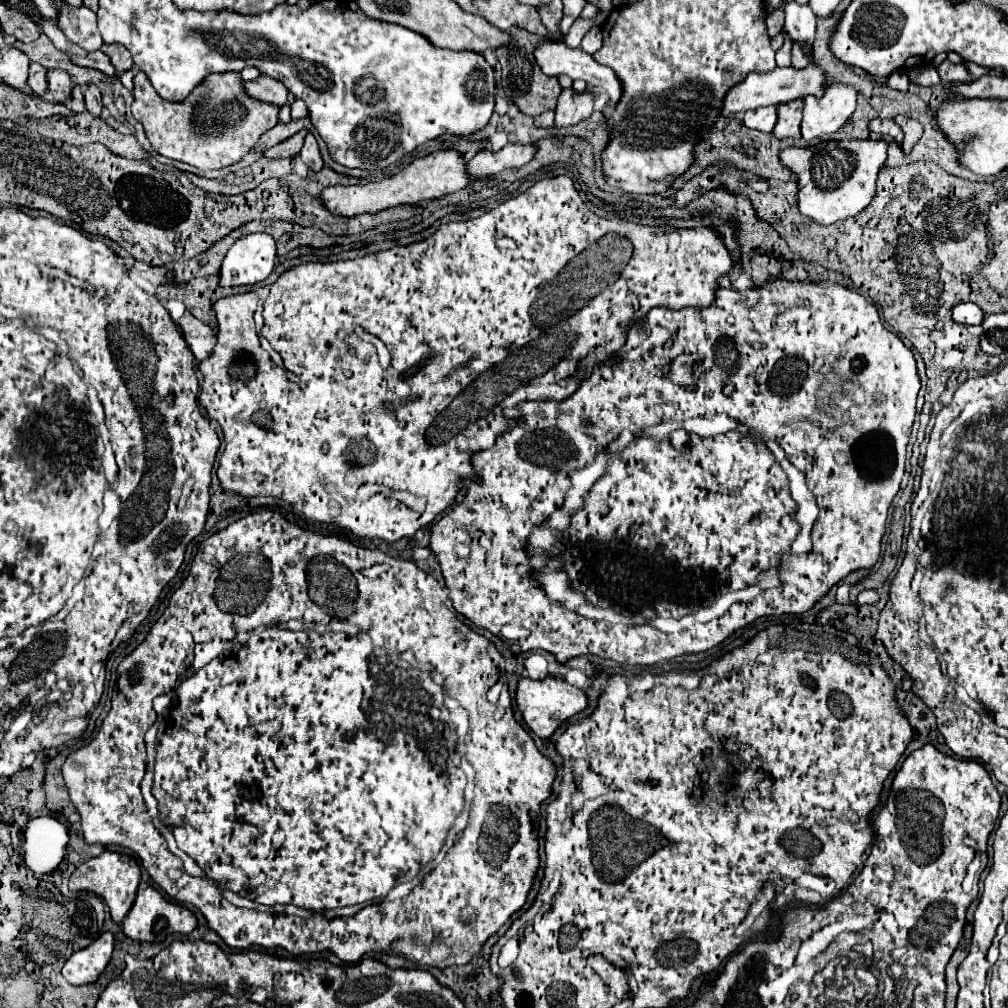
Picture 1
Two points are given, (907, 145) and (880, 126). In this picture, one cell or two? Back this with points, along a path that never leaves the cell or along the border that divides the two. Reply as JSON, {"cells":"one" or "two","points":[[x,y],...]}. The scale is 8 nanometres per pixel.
{"cells":"two","points":[[894,120],[894,122],[896,122],[896,124],[900,126],[901,131],[903,132],[902,147]]}

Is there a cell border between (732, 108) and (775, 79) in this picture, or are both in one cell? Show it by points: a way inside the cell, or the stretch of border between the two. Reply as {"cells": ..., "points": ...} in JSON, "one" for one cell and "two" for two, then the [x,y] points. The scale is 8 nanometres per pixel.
{"cells":"one","points":[[742,98]]}

